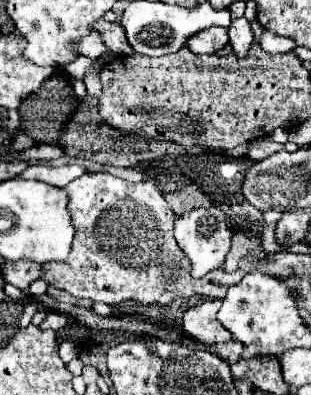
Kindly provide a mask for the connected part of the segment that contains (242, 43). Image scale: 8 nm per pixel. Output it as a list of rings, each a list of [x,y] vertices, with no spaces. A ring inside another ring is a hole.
[[[240,17],[240,19],[234,19],[232,25],[228,27],[230,31],[230,43],[234,47],[234,53],[238,57],[244,57],[252,45],[252,29],[250,29],[250,23],[246,21],[246,17]]]

